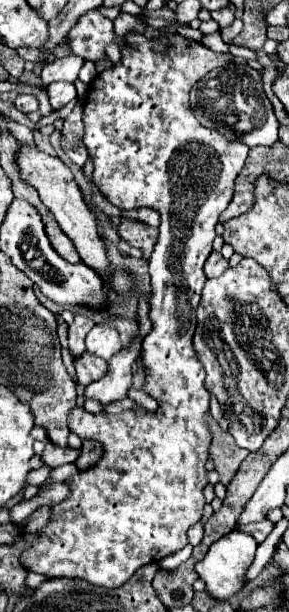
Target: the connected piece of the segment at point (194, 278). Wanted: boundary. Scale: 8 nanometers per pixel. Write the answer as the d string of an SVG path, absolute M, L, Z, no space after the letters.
M130 31L124 35L124 41L126 47L120 51L122 59L98 73L88 85L82 141L94 163L92 181L112 205L118 209L150 207L160 213L160 243L156 243L148 263L152 275L150 319L154 321L154 329L142 341L142 365L146 373L144 393L158 401L158 409L152 417L146 417L148 411L140 405L120 415L108 415L104 411L88 413L82 407L70 411L70 431L82 441L98 441L102 445L102 457L94 467L66 479L70 497L52 507L48 525L38 531L38 539L32 547L20 555L20 563L28 567L28 571L50 579L84 579L106 589L124 585L140 567L180 551L188 543L186 531L200 521L206 505L202 489L208 485L204 463L208 461L212 443L212 431L208 427L210 393L204 387L206 373L202 371L202 363L192 351L192 335L196 329L200 293L206 283L202 269L212 253L212 239L216 237L214 227L232 199L234 181L248 157L244 143L236 139L230 141L218 131L202 127L190 113L190 89L208 71L228 65L234 59L230 53L214 53L206 45L178 33L146 39L142 33Z

